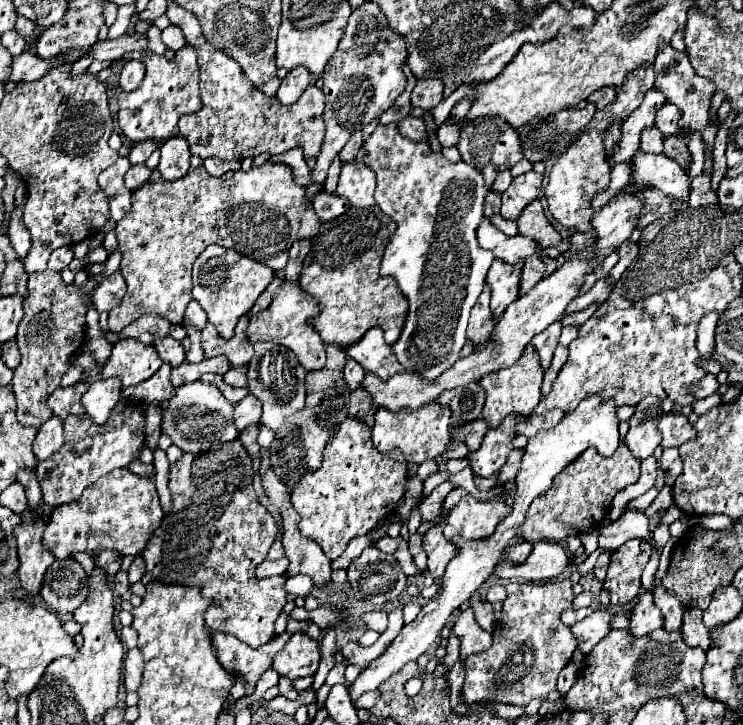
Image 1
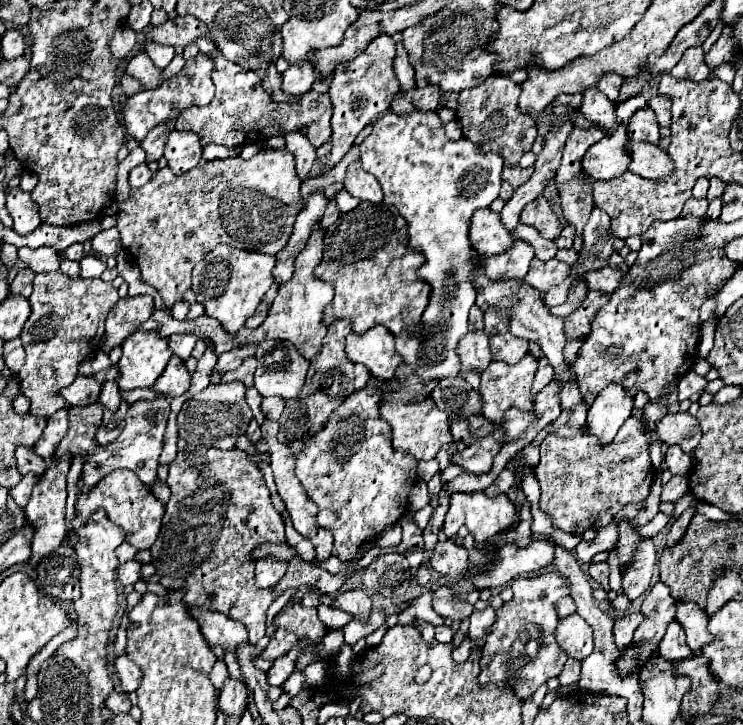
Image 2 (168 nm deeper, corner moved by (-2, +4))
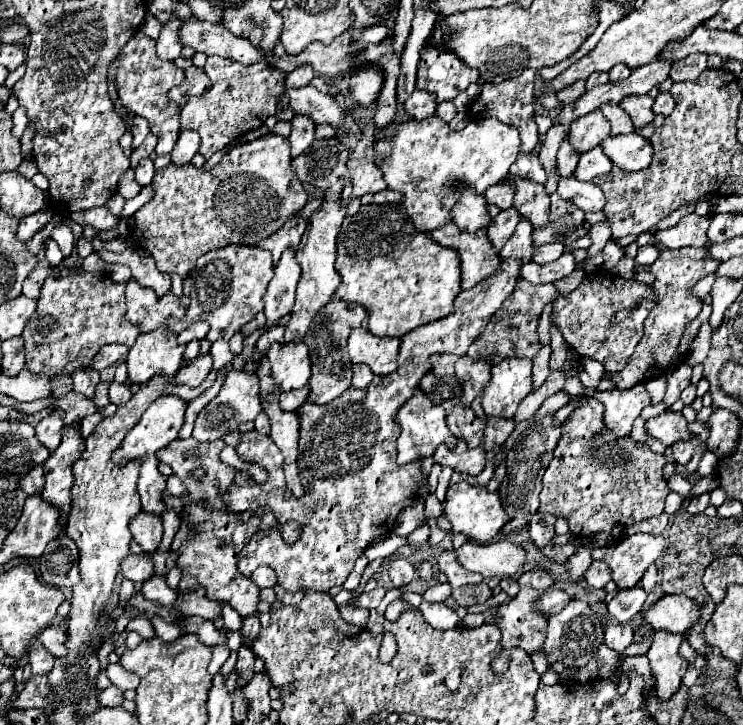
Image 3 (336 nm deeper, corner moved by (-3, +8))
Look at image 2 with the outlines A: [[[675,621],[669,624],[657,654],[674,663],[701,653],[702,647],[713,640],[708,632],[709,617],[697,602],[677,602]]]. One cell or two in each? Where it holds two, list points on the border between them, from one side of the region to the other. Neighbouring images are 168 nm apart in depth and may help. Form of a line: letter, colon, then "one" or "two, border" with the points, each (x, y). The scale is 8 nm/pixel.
A: two, border (675, 620), (683, 629), (685, 643), (696, 653)

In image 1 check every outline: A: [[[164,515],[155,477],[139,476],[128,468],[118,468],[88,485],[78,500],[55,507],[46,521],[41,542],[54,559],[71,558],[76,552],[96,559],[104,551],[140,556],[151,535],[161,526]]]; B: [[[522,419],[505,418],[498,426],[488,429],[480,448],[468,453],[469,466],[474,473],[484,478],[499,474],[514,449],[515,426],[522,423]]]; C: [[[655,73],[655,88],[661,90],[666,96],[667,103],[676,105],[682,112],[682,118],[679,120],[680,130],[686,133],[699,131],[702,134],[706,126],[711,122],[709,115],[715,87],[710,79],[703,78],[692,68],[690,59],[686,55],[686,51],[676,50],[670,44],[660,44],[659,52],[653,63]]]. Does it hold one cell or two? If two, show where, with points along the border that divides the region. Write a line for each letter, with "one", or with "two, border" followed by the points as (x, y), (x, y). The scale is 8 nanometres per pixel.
A: one
B: one
C: one

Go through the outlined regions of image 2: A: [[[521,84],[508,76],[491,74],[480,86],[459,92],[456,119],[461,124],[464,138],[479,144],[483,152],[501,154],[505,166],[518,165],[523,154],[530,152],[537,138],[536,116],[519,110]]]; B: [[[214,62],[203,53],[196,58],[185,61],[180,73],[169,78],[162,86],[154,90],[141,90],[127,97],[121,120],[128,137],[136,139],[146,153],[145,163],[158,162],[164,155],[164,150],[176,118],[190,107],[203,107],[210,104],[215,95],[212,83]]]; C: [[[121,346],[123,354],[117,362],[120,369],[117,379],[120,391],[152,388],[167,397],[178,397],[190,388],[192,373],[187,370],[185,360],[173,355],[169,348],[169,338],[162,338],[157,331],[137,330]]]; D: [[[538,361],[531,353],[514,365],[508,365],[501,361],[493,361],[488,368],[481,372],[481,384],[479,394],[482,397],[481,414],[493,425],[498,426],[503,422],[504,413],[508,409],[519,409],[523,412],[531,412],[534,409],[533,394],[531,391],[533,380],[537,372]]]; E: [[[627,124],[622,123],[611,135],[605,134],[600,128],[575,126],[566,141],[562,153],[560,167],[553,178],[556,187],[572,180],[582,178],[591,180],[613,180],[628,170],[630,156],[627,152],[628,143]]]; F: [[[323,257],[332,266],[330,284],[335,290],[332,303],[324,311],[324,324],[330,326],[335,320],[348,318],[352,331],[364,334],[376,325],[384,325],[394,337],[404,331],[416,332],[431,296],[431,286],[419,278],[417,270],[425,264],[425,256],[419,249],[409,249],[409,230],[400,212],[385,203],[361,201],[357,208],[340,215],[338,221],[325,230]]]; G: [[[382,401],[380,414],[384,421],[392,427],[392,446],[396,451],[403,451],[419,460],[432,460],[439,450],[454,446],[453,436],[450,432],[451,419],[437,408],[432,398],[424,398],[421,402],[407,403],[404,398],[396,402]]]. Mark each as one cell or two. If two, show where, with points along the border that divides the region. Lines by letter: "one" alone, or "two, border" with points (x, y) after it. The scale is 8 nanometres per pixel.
A: one
B: two, border (170, 124), (166, 122), (158, 123), (139, 143)
C: two, border (172, 354), (163, 371), (152, 387)
D: one
E: two, border (605, 134), (581, 158), (581, 169), (589, 178)
F: one
G: one

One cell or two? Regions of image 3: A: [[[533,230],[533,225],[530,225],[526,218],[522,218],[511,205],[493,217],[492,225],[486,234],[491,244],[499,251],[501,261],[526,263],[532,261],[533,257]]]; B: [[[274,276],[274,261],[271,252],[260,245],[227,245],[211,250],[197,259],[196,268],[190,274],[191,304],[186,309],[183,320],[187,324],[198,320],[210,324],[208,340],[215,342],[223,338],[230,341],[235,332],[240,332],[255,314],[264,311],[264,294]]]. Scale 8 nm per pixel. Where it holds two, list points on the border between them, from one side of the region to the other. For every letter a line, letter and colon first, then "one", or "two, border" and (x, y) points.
A: two, border (521, 217), (510, 235), (499, 252)
B: one

